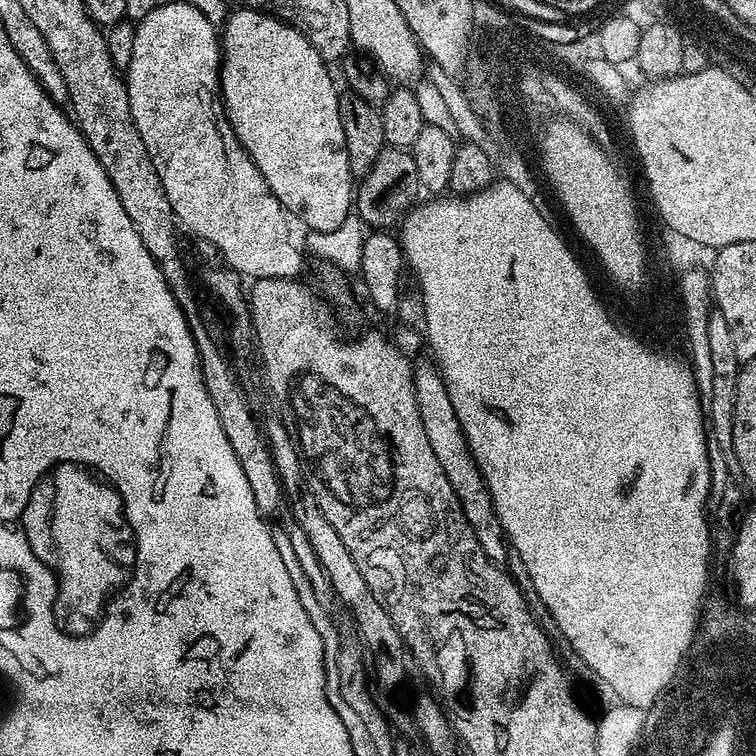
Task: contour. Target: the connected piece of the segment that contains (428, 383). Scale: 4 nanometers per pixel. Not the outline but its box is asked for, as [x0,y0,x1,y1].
[412,362,510,566]

